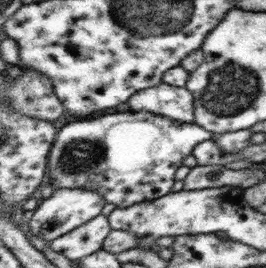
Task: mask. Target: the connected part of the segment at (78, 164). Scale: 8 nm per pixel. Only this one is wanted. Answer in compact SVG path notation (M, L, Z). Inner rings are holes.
M111 113L95 119L77 119L63 125L56 133L50 147L46 169L55 189L89 189L99 193L107 204L124 209L133 205L160 199L173 189L175 171L183 165L183 159L191 155L195 145L214 135L193 123L173 121L154 113Z

